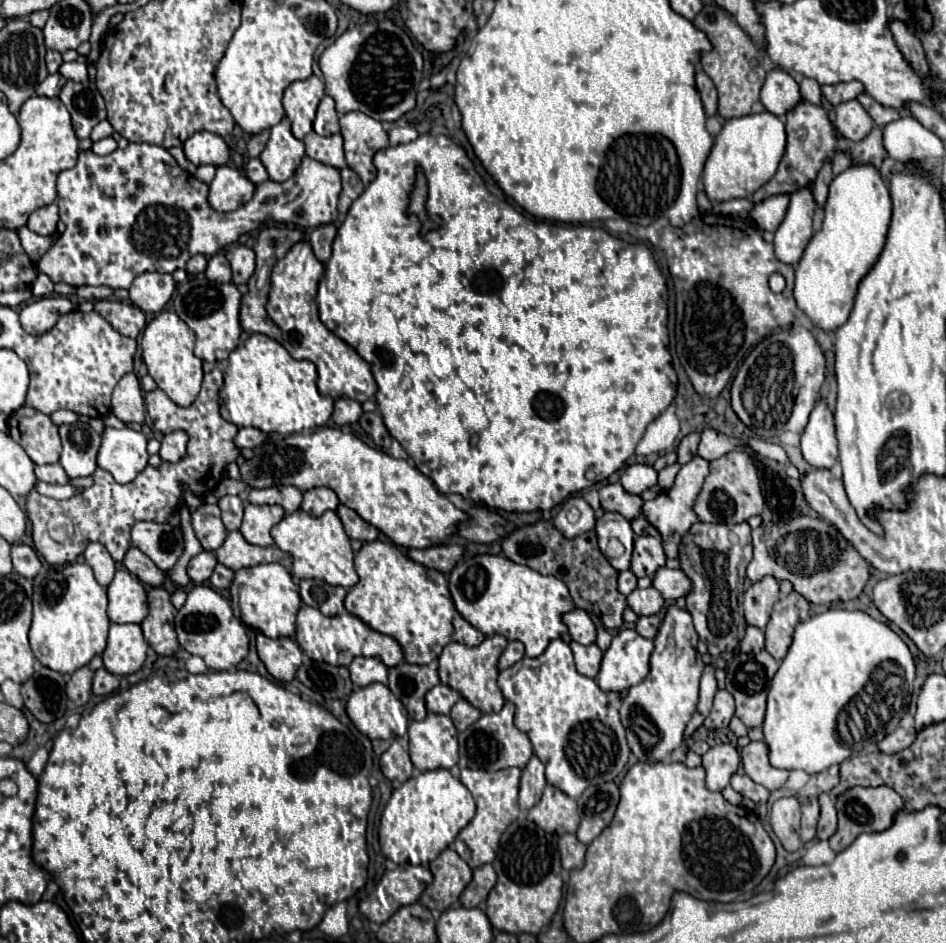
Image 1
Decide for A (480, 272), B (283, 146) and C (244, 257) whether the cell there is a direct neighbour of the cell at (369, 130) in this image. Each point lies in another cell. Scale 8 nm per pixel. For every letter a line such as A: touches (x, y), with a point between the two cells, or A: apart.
A: touches (374, 164)
B: apart
C: apart

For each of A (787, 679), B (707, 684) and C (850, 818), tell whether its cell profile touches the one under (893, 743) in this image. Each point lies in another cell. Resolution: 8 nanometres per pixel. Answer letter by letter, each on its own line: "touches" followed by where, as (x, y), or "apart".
A: touches (886, 736)
B: apart
C: apart

